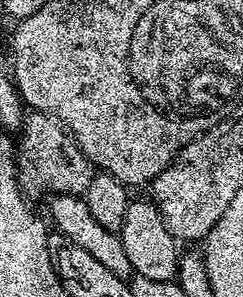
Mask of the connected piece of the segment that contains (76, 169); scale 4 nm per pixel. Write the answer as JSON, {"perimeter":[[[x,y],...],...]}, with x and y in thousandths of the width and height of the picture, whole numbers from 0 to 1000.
{"perimeter":[[[128,374],[95,411],[78,461],[82,468],[70,468],[70,586],[91,640],[115,660],[337,660],[342,640],[358,626],[358,640],[379,626],[383,552],[374,539],[292,465],[276,431],[214,387]]]}

